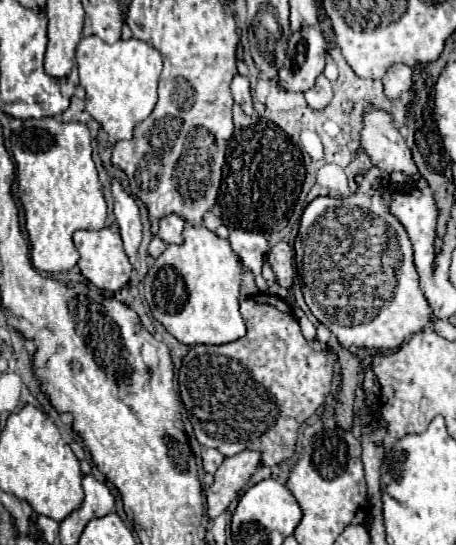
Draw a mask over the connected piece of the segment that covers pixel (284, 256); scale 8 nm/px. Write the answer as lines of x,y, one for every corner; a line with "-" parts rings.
286,243
274,245
272,251
268,253
268,263
272,265
272,271
276,275
278,285
284,287
284,289
290,289
292,287
292,279
294,279
292,259
294,259
294,251

